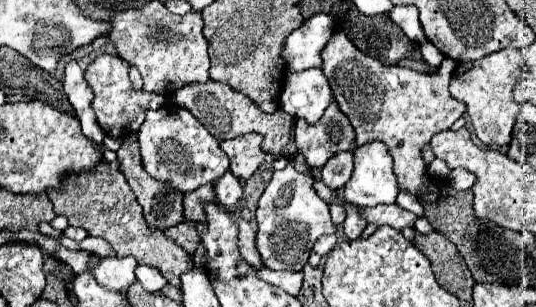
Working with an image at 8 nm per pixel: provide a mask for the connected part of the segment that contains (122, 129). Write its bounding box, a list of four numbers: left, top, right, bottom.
[86,54,166,138]

